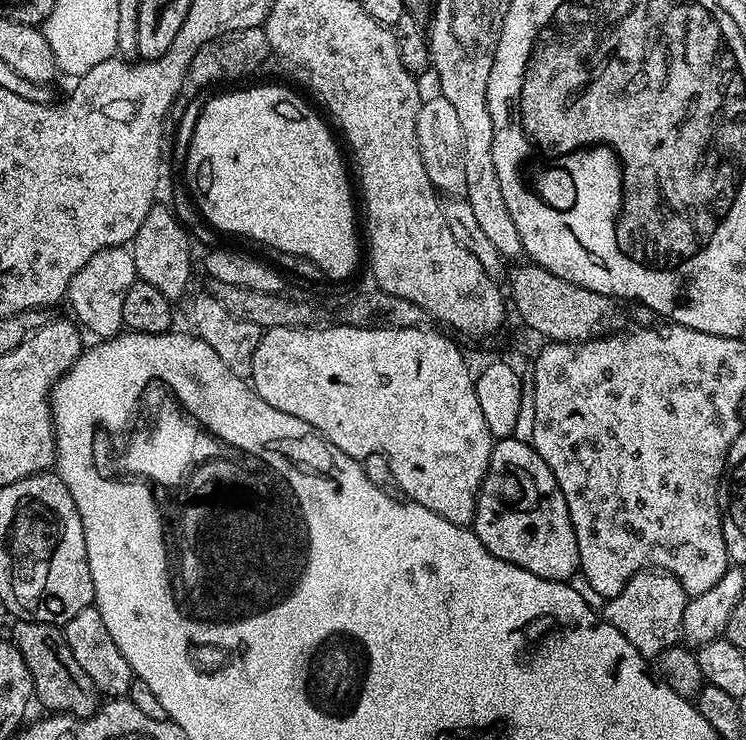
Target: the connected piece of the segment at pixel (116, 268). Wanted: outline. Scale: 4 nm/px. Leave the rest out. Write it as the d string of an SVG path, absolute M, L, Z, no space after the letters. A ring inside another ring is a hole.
M127 247L107 248L94 254L94 258L90 258L90 262L86 262L86 266L82 266L82 270L78 270L68 283L66 300L72 303L71 315L85 329L88 327L96 338L119 336L124 328L122 302L126 302L126 290L130 290L137 279L134 258Z

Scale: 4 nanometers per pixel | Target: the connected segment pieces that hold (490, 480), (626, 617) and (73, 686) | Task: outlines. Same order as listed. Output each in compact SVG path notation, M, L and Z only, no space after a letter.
M500 438L492 445L488 472L484 475L484 485L476 497L476 518L474 531L476 536L498 559L510 562L522 570L530 570L530 574L538 574L538 578L562 580L568 582L580 567L578 542L574 534L574 526L570 522L570 514L566 510L566 498L562 498L562 490L546 462L536 453L527 439Z
M645 570L634 574L616 596L607 597L602 615L646 658L655 658L662 650L681 639L682 614L690 597L669 572Z
M20 620L17 628L10 633L13 644L22 650L22 658L26 658L26 666L30 666L32 690L35 699L52 714L79 716L87 718L95 714L101 703L101 693L97 692L94 682L86 675L86 670L78 666L70 646L66 646L63 631L55 624L43 624L33 620Z

